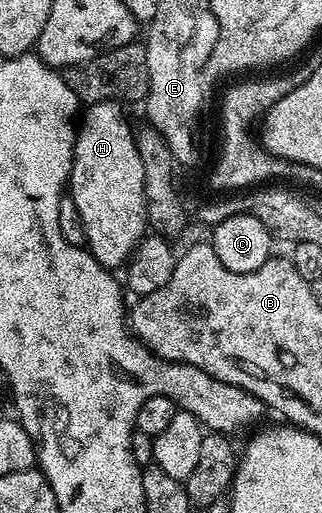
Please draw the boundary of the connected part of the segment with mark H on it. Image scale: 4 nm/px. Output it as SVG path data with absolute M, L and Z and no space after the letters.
M106 100L105 102L90 105L90 107L86 109L87 113L85 113L84 116L82 113L75 134L75 153L69 165L69 194L77 206L77 214L81 214L81 226L85 230L85 238L87 239L85 245L86 251L89 253L89 256L89 251L91 251L91 256L95 259L92 261L94 261L98 267L108 270L115 270L114 268L122 269L124 265L126 265L127 261L131 258L131 251L139 245L139 241L143 239L149 228L147 203L145 202L145 170L141 166L141 156L137 154L137 144L135 142L136 133L133 131L133 128L131 132L130 126L127 125L127 120L123 117L123 108L124 105L122 103Z

